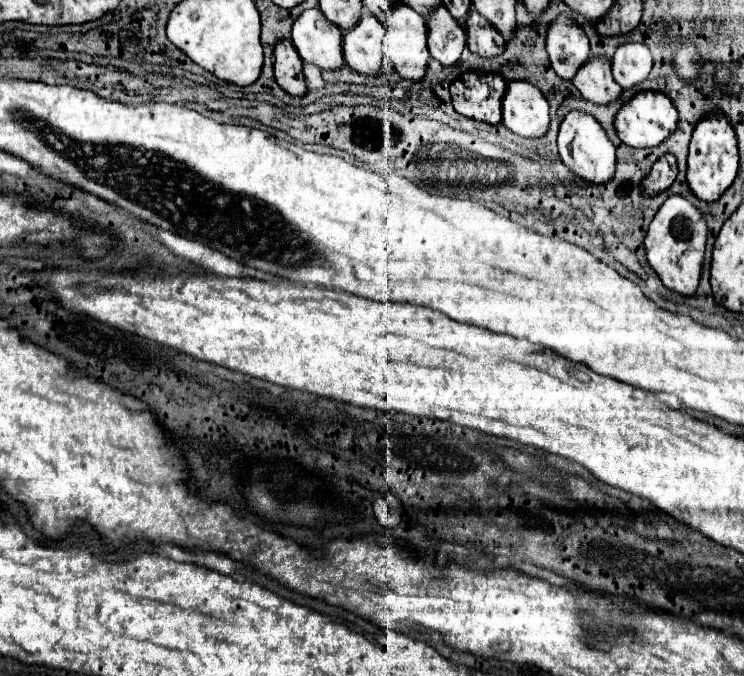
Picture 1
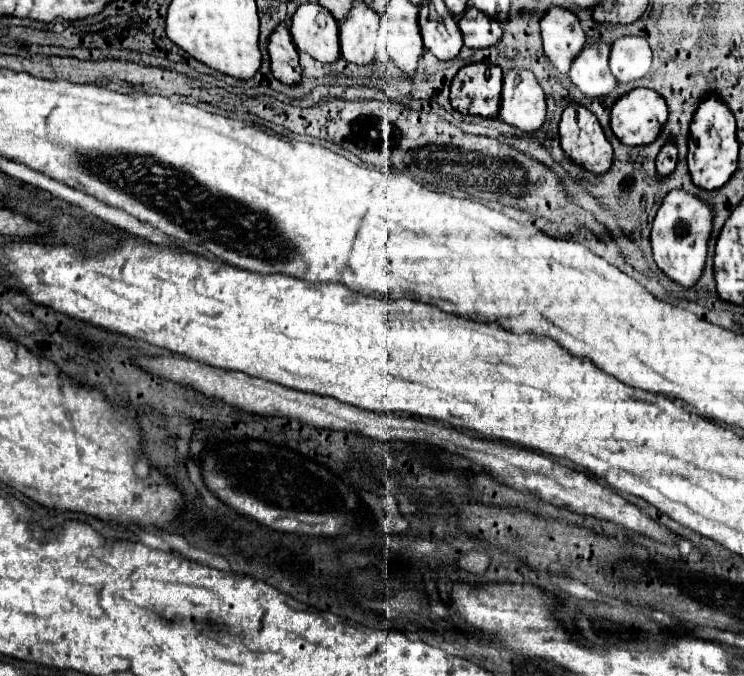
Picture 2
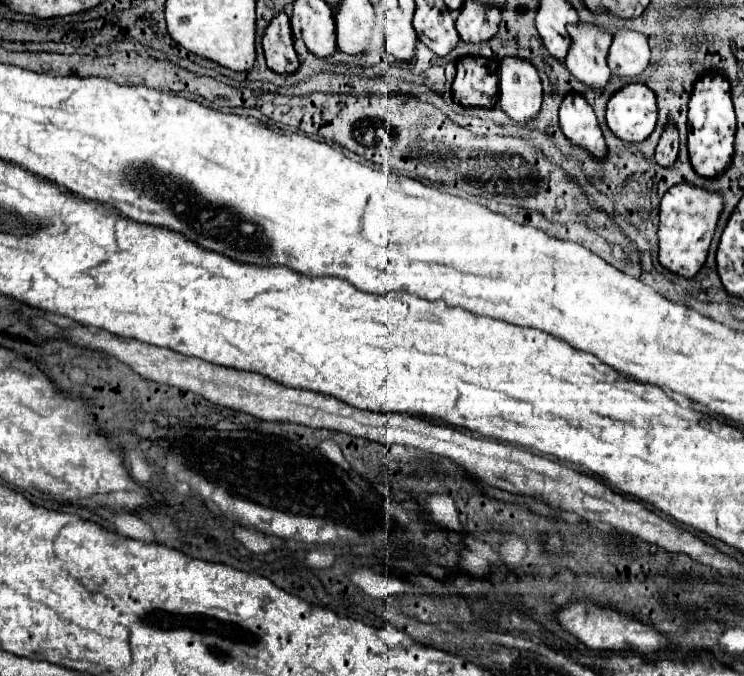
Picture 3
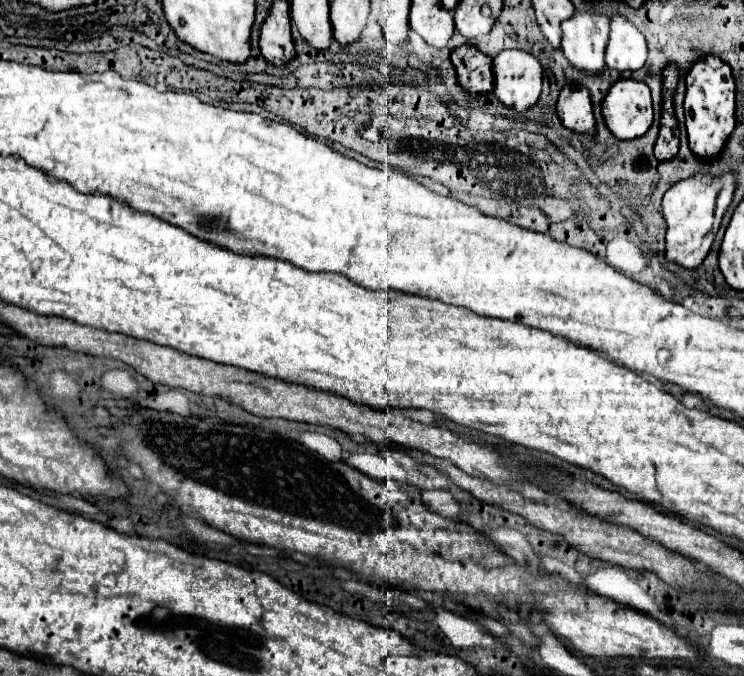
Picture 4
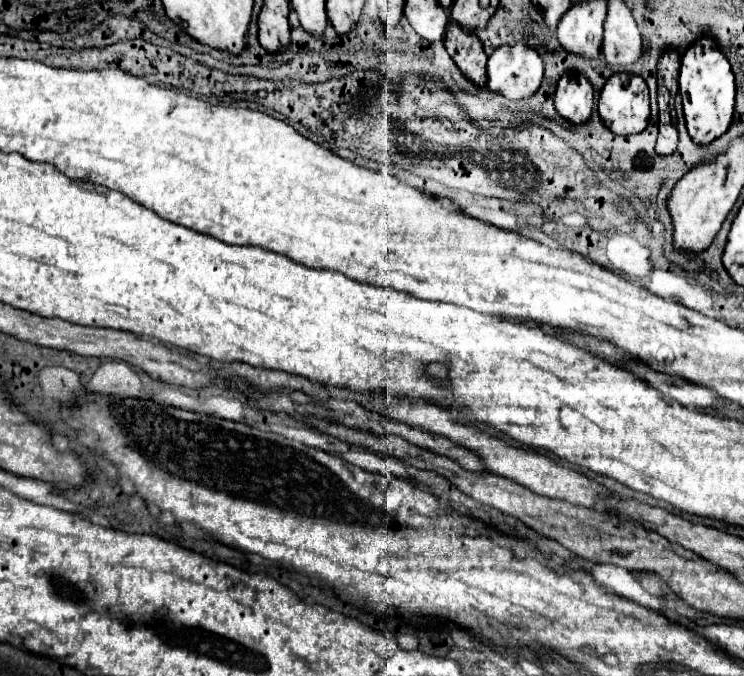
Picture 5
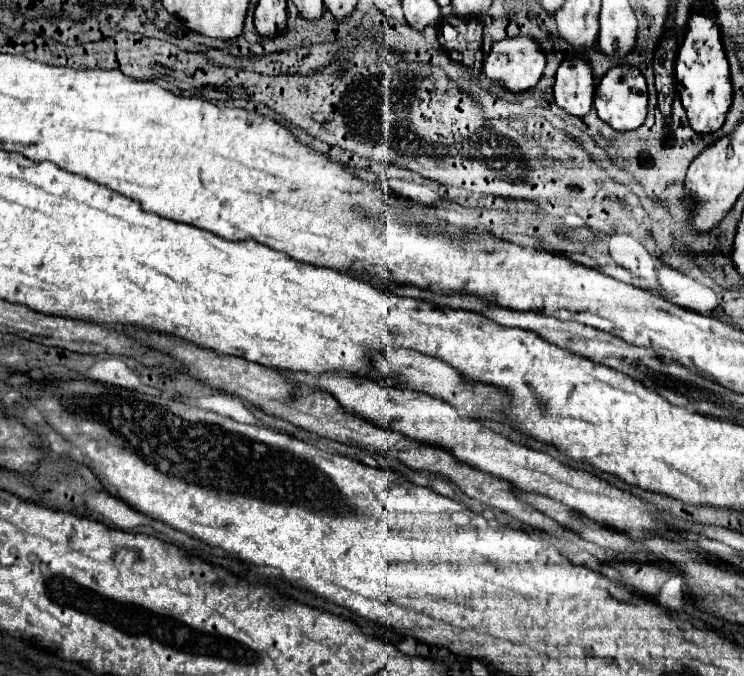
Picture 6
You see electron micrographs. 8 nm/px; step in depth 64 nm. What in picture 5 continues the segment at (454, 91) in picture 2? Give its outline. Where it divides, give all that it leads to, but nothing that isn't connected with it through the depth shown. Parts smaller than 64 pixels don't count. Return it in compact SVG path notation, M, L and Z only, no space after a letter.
M450 20L448 34L444 38L444 46L452 60L458 64L458 68L464 72L466 78L476 82L478 86L486 84L486 52L480 44L480 38L472 32L464 32L460 24Z

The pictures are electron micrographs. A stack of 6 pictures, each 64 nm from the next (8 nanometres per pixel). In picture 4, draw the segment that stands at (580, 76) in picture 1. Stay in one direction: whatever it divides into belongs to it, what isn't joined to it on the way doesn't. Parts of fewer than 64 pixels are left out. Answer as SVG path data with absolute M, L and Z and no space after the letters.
M576 10L564 20L560 48L578 70L598 74L604 70L604 48L608 42L608 18L600 12Z

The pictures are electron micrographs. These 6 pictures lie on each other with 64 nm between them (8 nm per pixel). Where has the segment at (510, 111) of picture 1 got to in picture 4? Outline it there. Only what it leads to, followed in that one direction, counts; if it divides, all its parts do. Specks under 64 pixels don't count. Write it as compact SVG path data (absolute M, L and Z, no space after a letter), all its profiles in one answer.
M502 50L492 62L494 94L516 112L530 108L542 88L542 64L530 52Z

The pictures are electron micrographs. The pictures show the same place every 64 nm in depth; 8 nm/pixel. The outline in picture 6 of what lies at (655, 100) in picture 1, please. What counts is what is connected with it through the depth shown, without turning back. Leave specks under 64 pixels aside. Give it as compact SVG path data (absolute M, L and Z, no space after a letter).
M620 64L612 66L596 84L594 92L594 108L598 116L612 126L614 130L626 132L638 128L646 118L646 104L648 104L648 92L646 92L646 80L638 66L632 64Z

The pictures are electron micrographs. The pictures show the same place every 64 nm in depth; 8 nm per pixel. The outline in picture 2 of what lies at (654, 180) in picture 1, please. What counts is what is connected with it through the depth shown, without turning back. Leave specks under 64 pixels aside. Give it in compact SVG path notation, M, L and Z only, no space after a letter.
M668 140L662 150L656 156L656 170L660 176L670 174L676 168L676 160L678 160L678 148L674 146L672 140Z

